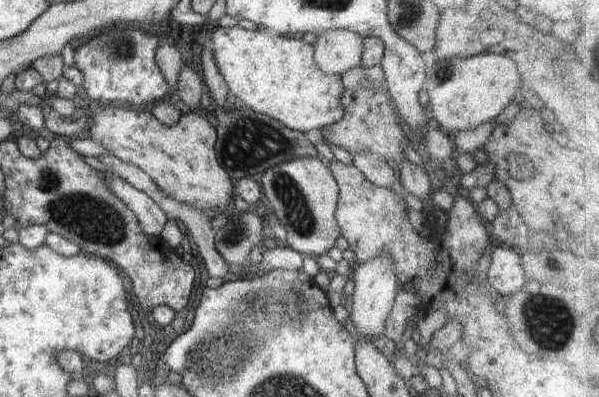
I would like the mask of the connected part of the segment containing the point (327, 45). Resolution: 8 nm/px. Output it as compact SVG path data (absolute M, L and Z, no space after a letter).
M330 29L313 42L313 60L324 74L340 76L360 65L363 37L351 30Z

